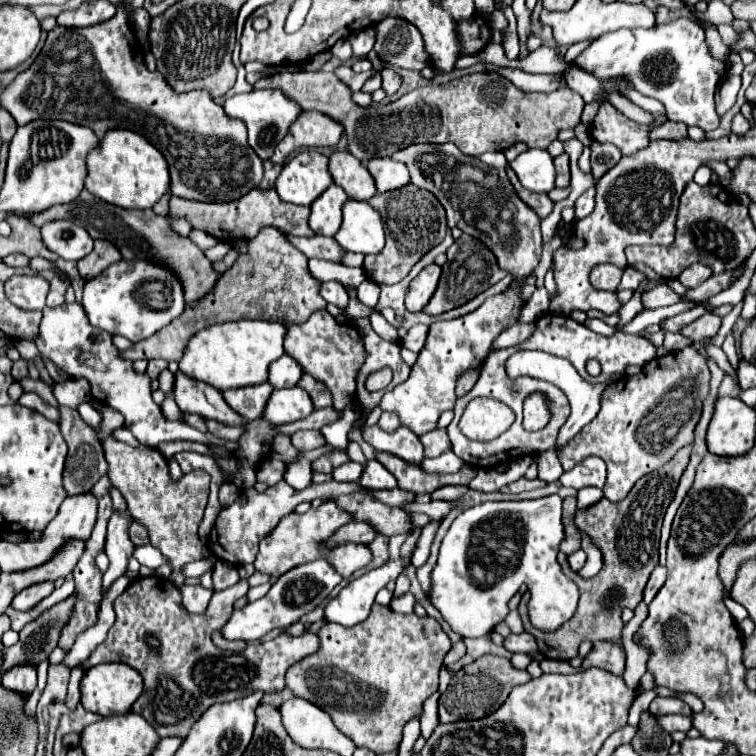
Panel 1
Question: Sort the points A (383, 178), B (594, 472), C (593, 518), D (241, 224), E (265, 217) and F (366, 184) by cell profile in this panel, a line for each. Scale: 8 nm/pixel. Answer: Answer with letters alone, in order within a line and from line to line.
A
B
C
D E
F

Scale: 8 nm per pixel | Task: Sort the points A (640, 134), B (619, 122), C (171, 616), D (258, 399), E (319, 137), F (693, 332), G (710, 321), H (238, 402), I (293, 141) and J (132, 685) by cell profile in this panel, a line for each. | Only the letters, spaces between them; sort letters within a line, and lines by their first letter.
A B
C
D H
E I
F G
J

